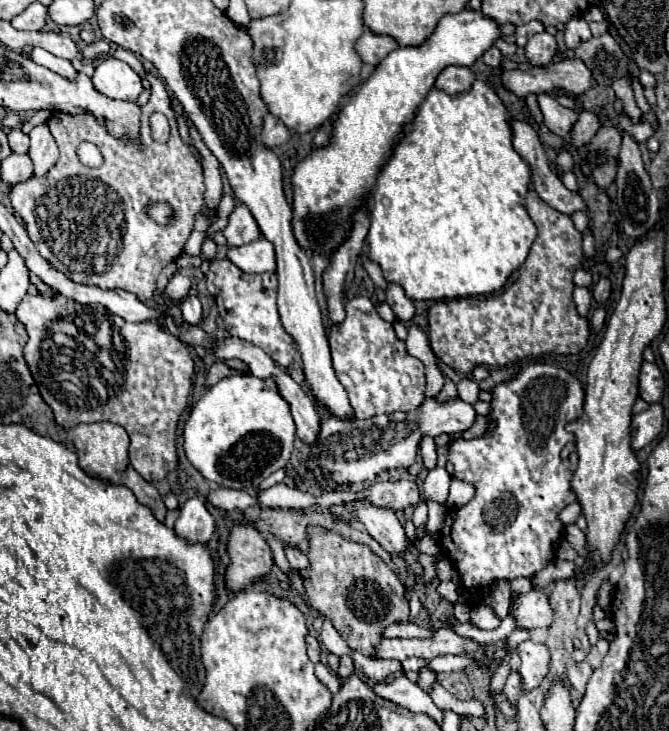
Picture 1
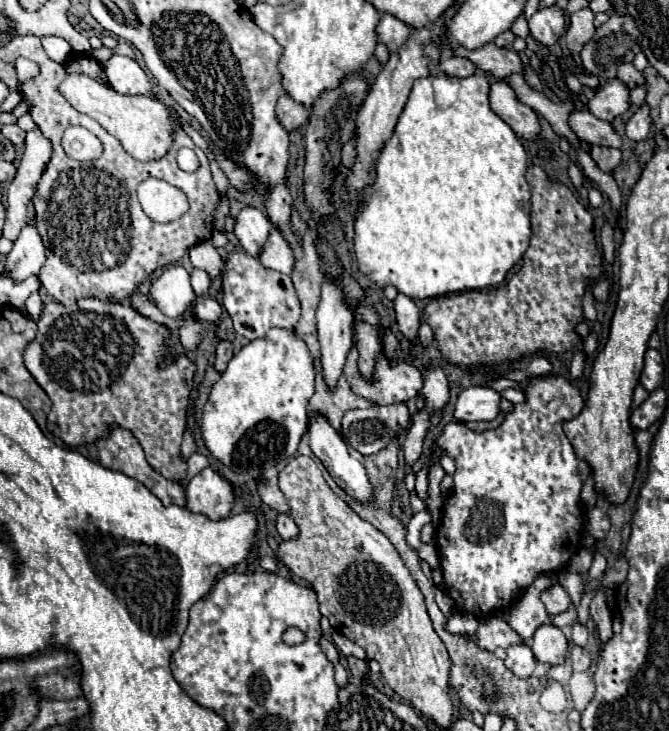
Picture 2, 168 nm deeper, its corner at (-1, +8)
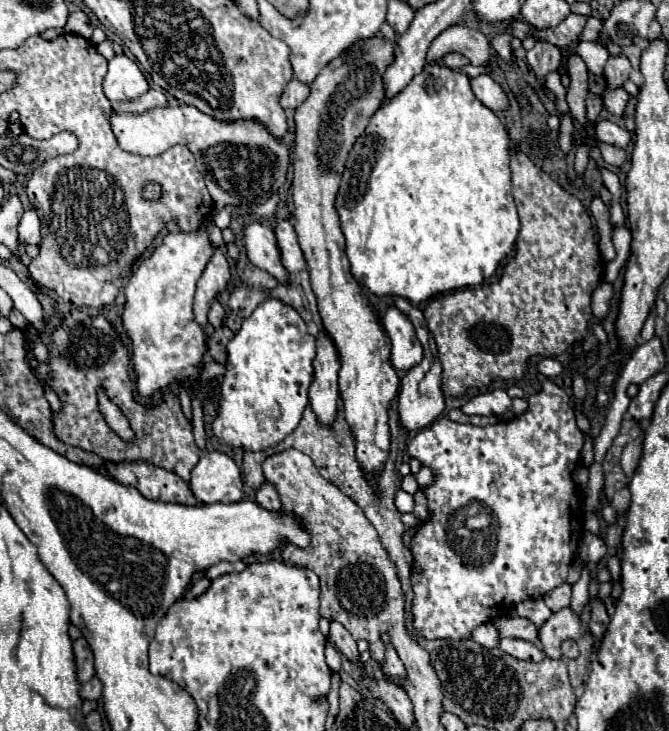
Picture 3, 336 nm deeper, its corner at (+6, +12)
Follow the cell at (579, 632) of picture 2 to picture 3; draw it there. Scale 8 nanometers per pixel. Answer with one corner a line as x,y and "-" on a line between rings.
584,568
582,570
582,576
580,576
580,580
572,586
572,610
574,612
582,612
582,608
584,608
584,604
588,602
588,582
590,582
590,570
588,568

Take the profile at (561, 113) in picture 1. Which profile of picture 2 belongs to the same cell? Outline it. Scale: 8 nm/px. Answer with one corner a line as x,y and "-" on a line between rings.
573,110
569,114
569,126
577,134
577,138
581,138
583,142
599,144
599,146
613,146
613,148
621,146
621,138
613,130
613,126
609,122
597,120
587,110

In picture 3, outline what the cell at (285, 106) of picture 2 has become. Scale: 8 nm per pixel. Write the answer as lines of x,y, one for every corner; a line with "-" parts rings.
294,78
294,80
288,82
288,86
286,86
280,102
282,102
284,108
298,108
308,98
308,94
310,94
310,86

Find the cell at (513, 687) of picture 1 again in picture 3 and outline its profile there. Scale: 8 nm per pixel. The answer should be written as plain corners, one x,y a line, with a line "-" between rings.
502,638
500,640
500,648
506,654
510,654
514,658
520,658
520,660
528,660
528,662
540,662
540,660
544,660
544,652
536,644
532,644
528,640
512,640
512,638
504,640

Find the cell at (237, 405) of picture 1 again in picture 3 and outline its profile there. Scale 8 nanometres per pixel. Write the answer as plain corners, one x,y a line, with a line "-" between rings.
268,296
268,300
264,300
262,304
258,304
256,310
248,318
244,318
240,332
228,342
226,374
224,380
220,382
222,392
220,414
212,424
216,438
232,448
252,452
266,450
284,440
298,426
302,412
308,406
308,386
314,376
312,366
314,356
316,356
316,336
308,334
306,322
292,306
272,296

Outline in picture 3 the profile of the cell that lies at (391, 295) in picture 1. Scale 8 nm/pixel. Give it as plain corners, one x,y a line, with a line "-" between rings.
394,306
388,308
382,326
390,338
392,352
390,352
390,362
396,370
410,370
422,360
422,346
416,338
416,332
410,324
410,320

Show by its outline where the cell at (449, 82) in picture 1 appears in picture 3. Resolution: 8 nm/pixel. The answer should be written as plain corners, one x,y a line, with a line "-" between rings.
450,52
448,56
444,56
444,64
450,66
450,68
462,68
462,66
466,66
466,64
470,64
470,62
468,62
466,56
462,56
462,54
458,54
458,52

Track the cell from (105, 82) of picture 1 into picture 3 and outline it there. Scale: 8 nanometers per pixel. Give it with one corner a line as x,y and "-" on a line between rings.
114,56
108,64
108,72
104,76
102,88
108,100
128,102
148,92
150,86
134,60
130,60
128,56

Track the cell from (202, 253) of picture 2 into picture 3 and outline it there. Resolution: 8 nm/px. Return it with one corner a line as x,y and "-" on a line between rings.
216,248
214,256
206,264
206,270
202,272
202,278
198,282
196,300
194,300
194,316
198,324
208,324
208,308
212,300
228,286
230,282
230,264
220,248

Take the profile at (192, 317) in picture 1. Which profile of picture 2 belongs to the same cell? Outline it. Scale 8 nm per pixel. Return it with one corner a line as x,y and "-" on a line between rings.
197,296
193,304
193,312
197,314
197,318
207,322
217,322
221,318
221,306
211,296

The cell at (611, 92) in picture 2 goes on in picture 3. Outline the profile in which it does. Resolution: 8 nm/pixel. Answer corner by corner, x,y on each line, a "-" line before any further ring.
618,54
618,56
610,56
608,62
606,62
606,68
604,68
604,76
608,80
608,88
620,88
626,80
628,80
628,74
630,74
632,66
630,66
630,60
624,56
624,54

